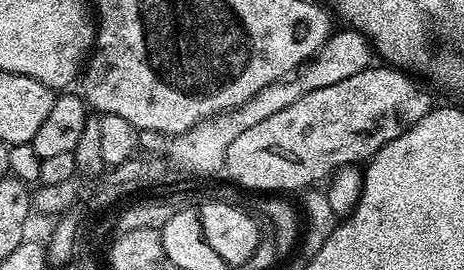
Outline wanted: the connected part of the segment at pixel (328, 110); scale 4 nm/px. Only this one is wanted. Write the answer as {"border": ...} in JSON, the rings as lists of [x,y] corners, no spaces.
{"border":[[[387,63],[378,65],[370,67],[366,71],[358,71],[358,75],[350,75],[350,79],[342,79],[342,83],[333,83],[331,87],[322,87],[322,91],[310,91],[310,95],[302,95],[302,99],[298,99],[298,103],[290,103],[290,107],[286,107],[286,111],[277,111],[275,115],[270,115],[270,119],[262,119],[262,123],[256,124],[255,127],[250,127],[250,131],[242,131],[242,135],[238,135],[238,139],[234,139],[234,143],[230,143],[230,147],[226,151],[224,169],[226,173],[233,177],[231,180],[237,186],[243,187],[248,191],[250,189],[261,189],[261,194],[264,195],[276,195],[284,191],[280,189],[300,189],[299,191],[304,191],[320,183],[323,177],[324,180],[331,178],[332,174],[338,169],[367,162],[368,158],[373,157],[386,142],[398,139],[398,135],[405,133],[410,126],[418,123],[418,119],[422,119],[422,115],[426,115],[433,109],[432,93],[426,86],[416,85],[415,79],[417,80],[417,78],[411,72],[399,67],[393,67]]]}

